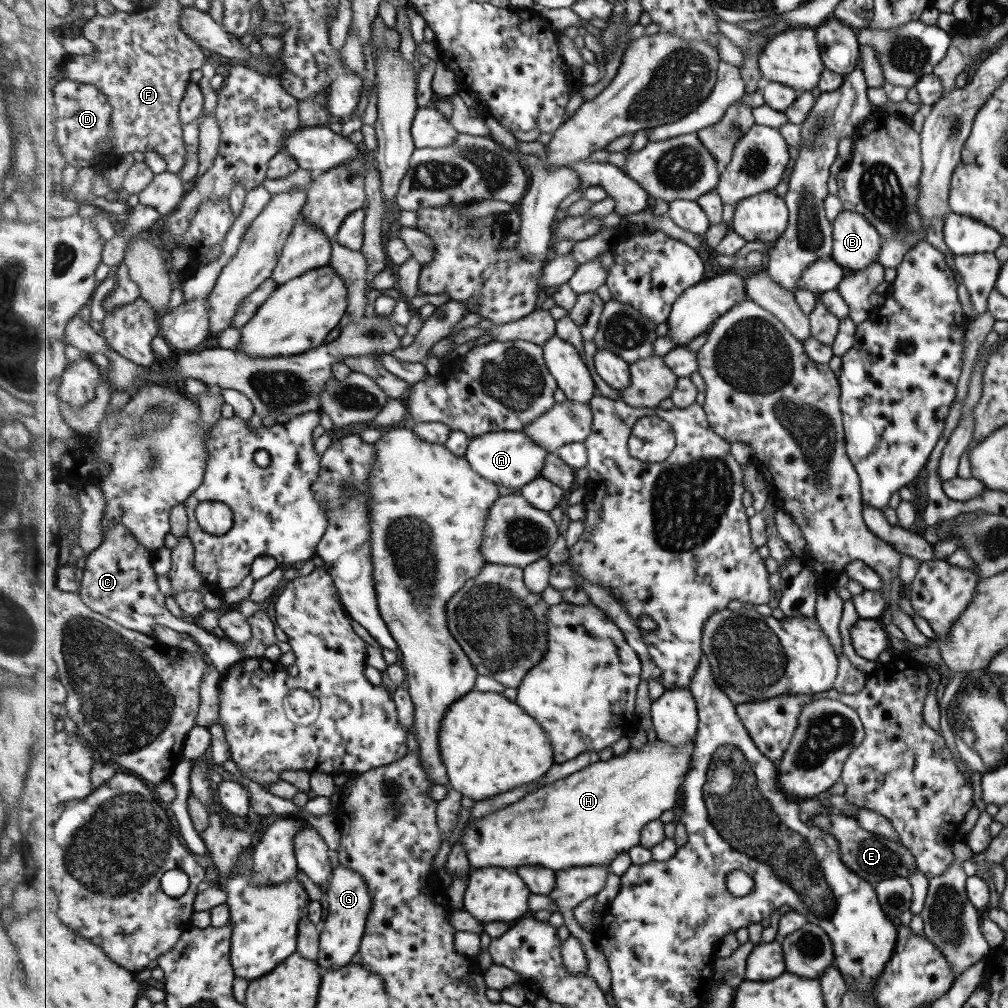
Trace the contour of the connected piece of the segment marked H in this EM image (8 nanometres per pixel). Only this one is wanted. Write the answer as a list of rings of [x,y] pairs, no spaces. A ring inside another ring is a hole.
[[[656,738],[654,742],[640,749],[631,749],[622,754],[612,756],[606,761],[599,761],[587,766],[575,774],[556,780],[537,789],[515,806],[507,806],[496,810],[473,822],[473,828],[463,832],[461,836],[470,863],[475,868],[485,866],[503,866],[515,868],[517,864],[541,864],[551,870],[563,870],[571,867],[607,866],[621,854],[638,847],[642,842],[644,828],[654,820],[659,820],[663,812],[679,808],[682,798],[682,786],[687,772],[692,770],[692,758],[696,749],[695,741],[673,746],[667,741]]]

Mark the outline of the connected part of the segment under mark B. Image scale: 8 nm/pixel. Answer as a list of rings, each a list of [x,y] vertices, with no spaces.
[[[842,210],[830,225],[830,256],[839,266],[856,271],[876,262],[876,254],[882,239],[861,214]]]

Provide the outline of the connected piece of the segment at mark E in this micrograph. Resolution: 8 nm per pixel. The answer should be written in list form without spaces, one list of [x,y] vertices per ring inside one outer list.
[[[839,812],[818,814],[812,817],[812,823],[836,838],[843,863],[872,885],[894,876],[902,876],[908,880],[909,873],[917,871],[914,858],[903,845],[861,828],[853,817],[847,817]]]

